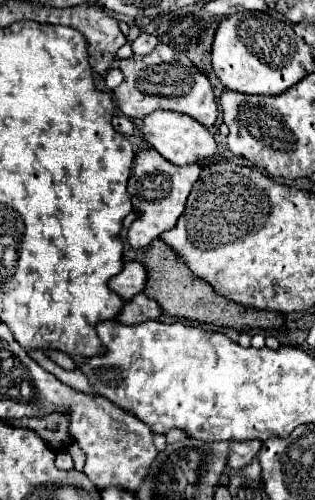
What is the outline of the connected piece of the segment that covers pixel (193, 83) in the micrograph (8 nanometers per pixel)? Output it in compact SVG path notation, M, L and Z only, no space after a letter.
M158 43L156 49L148 55L132 55L120 61L120 71L124 73L124 81L112 91L116 107L130 119L142 119L158 109L176 111L190 115L206 129L214 127L218 119L218 105L214 99L212 85L208 77L194 67L194 63L168 47L166 43Z

